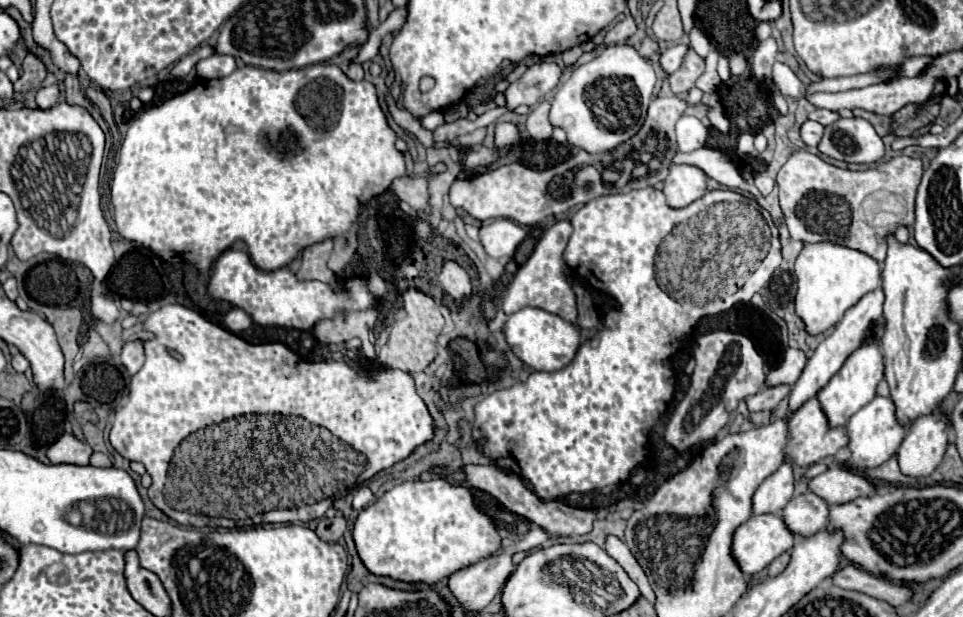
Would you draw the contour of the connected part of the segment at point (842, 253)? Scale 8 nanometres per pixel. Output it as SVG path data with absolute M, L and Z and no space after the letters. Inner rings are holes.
M830 242L804 244L796 258L794 274L798 282L796 314L804 320L810 334L820 334L838 324L850 306L854 306L864 294L880 288L880 264L876 264L874 258Z

